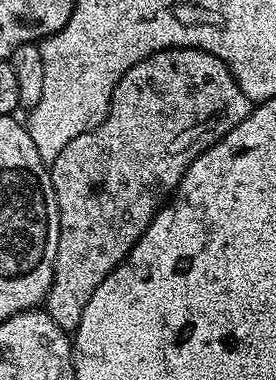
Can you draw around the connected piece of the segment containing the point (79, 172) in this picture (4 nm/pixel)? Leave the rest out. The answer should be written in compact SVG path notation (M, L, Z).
M163 49L160 53L154 53L137 63L117 83L117 87L111 96L111 109L107 112L107 118L101 122L96 129L88 133L77 135L57 155L55 161L50 162L49 172L51 175L51 186L57 199L57 211L59 212L59 234L57 235L57 255L55 256L55 270L53 271L53 283L47 292L45 311L61 327L64 333L74 334L76 327L81 323L81 315L85 315L85 307L89 299L93 299L93 291L97 291L99 284L109 276L120 263L131 254L131 248L141 239L141 235L149 227L149 223L158 215L165 202L178 189L185 171L198 157L209 147L217 144L221 138L237 123L244 121L250 115L253 102L241 91L241 87L235 82L235 76L231 68L221 59L214 57L212 53L203 53L200 49Z

